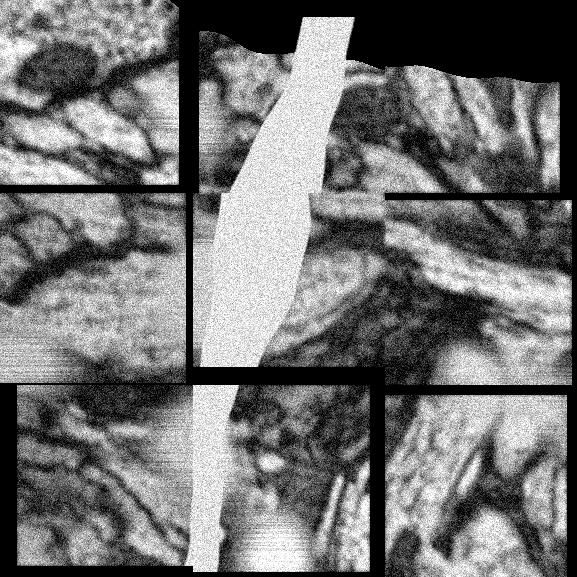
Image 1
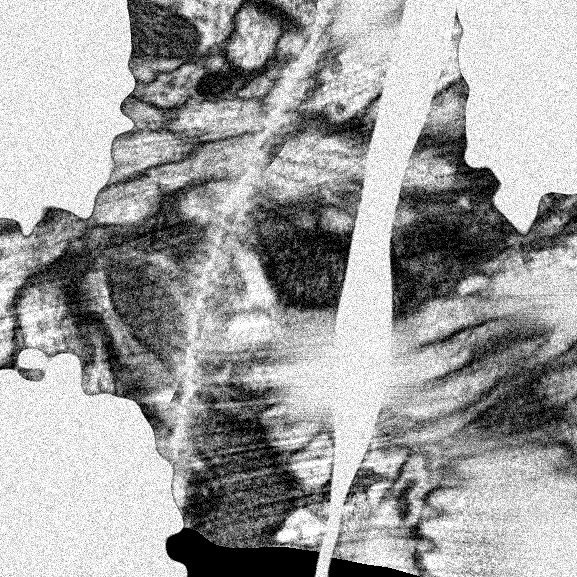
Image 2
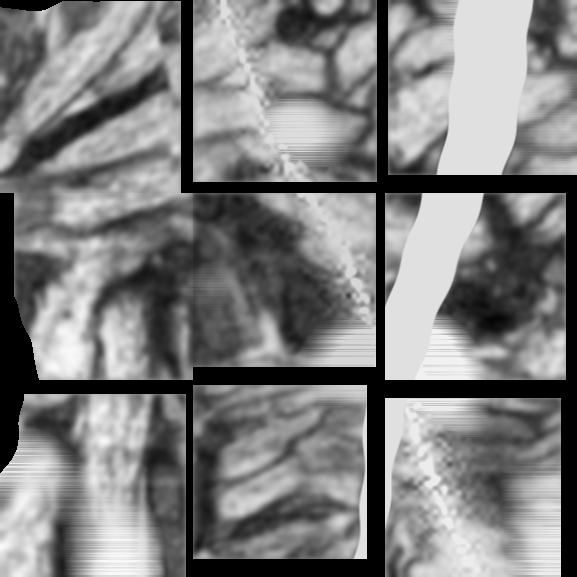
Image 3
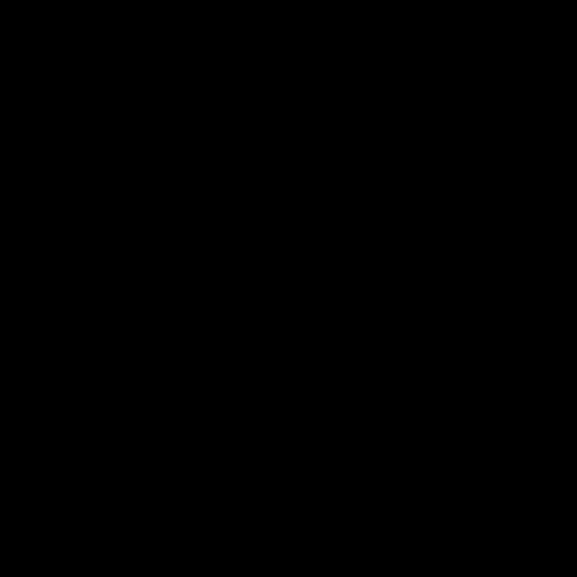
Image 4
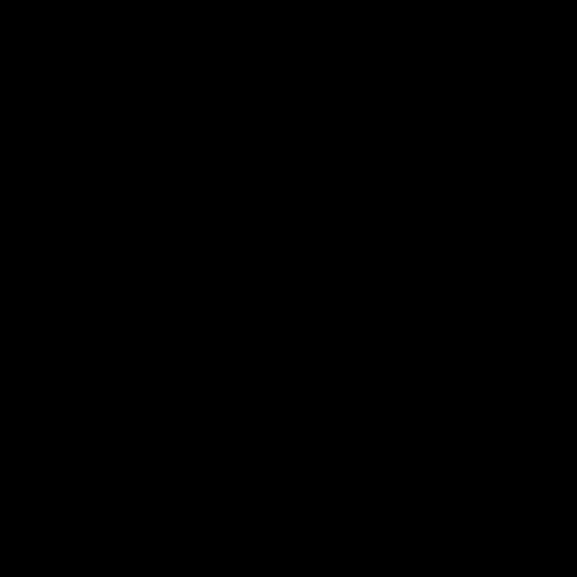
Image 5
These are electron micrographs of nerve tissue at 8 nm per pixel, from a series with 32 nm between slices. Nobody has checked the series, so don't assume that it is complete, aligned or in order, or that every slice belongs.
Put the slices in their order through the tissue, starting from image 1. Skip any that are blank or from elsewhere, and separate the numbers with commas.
1, 3, 2

